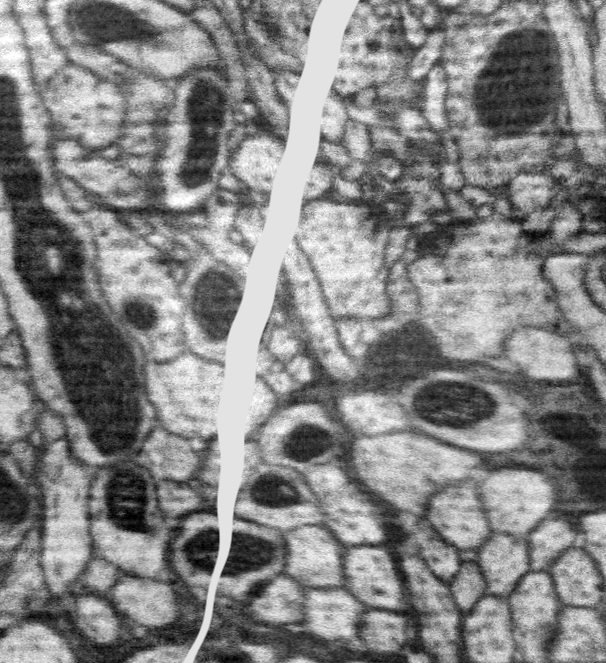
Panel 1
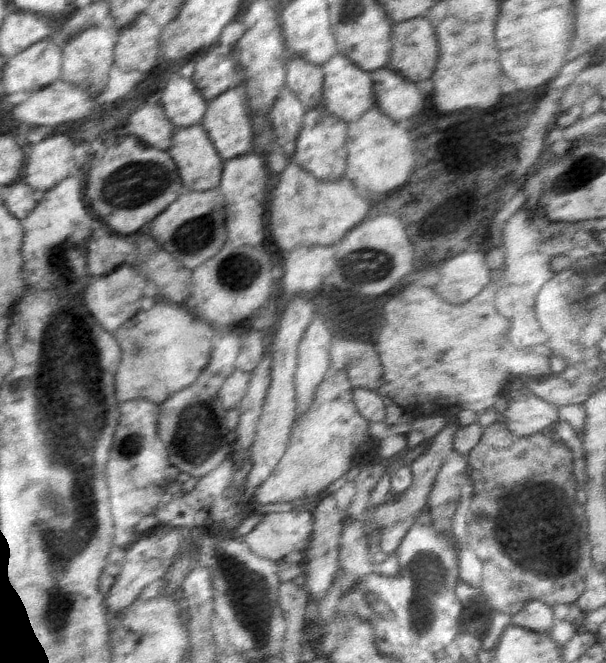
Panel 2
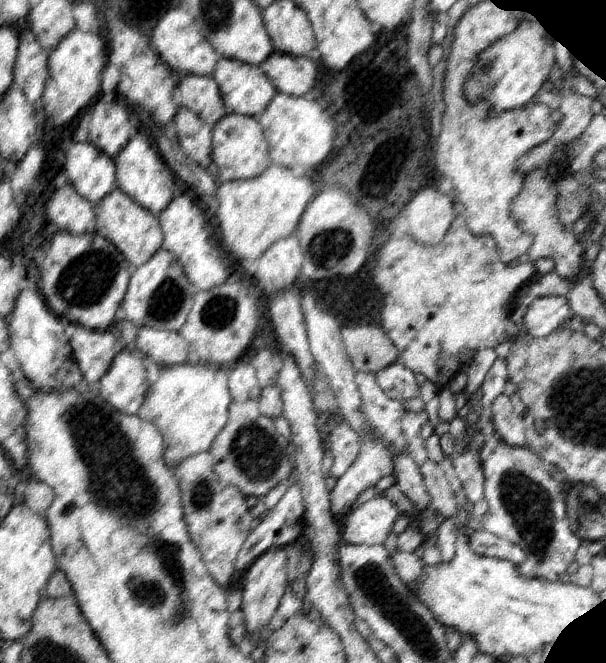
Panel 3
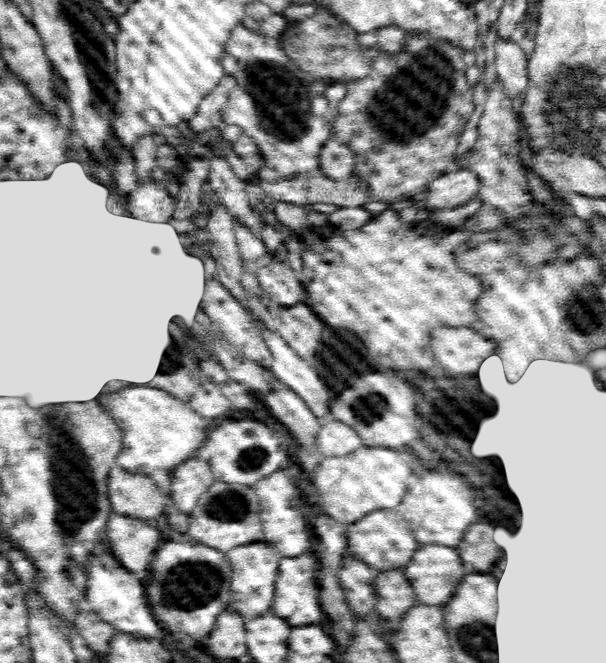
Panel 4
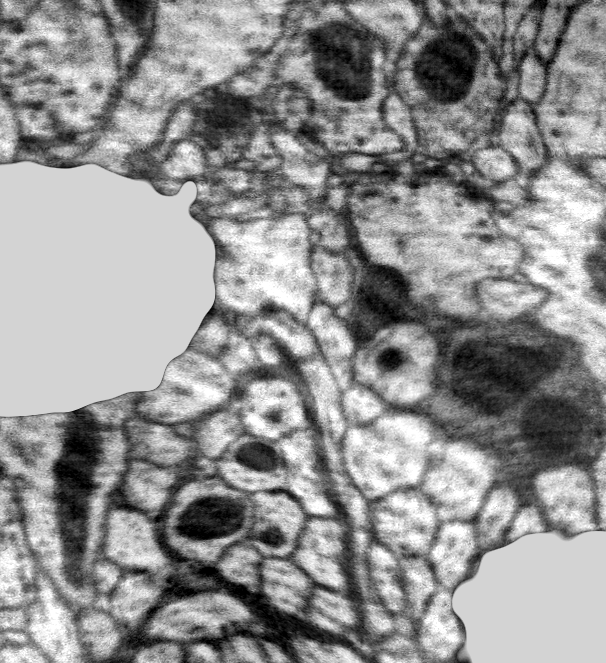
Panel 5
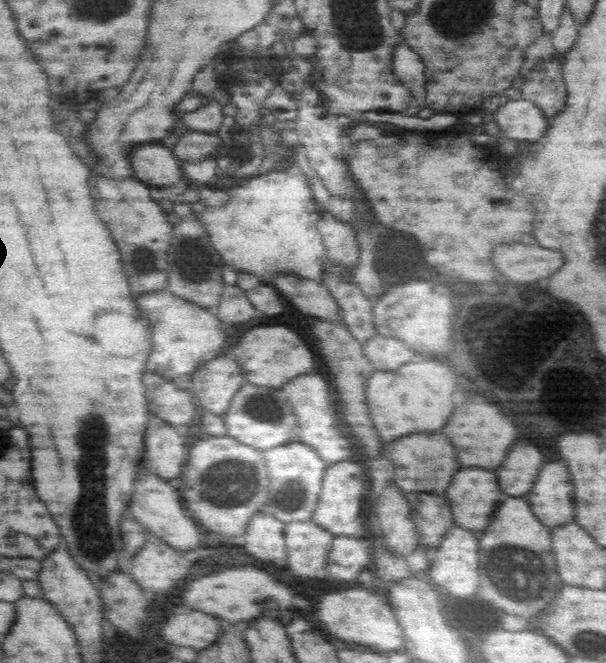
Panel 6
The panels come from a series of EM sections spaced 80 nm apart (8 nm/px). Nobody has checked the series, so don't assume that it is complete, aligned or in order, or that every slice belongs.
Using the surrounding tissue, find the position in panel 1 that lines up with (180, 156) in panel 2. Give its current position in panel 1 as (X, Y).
(299, 563)

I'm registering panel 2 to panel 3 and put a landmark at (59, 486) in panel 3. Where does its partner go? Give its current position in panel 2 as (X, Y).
(17, 362)

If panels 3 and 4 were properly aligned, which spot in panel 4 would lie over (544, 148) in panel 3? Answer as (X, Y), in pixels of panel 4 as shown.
(583, 295)

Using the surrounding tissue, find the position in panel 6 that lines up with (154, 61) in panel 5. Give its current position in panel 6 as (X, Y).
(181, 11)

